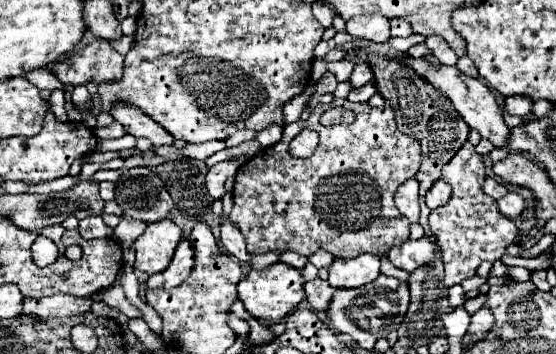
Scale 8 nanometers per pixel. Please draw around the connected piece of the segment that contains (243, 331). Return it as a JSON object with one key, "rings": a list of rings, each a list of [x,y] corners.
{"rings":[[[229,314],[227,324],[237,332],[237,336],[239,336],[239,338],[247,338],[247,336],[249,336],[249,324],[247,324],[247,320],[237,318],[235,314]]]}

